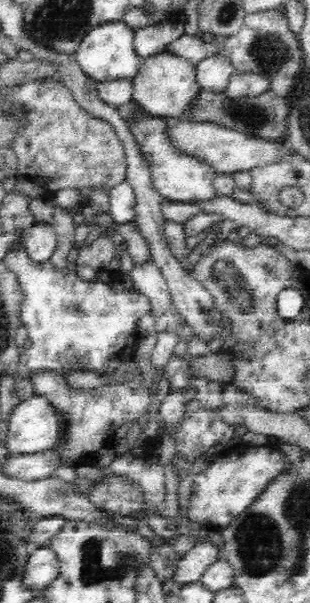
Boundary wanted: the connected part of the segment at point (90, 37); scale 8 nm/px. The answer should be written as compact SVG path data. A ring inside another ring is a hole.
M119 18L101 23L89 29L82 40L81 46L75 55L81 67L88 73L103 80L103 78L117 78L117 76L129 76L133 78L136 66L141 62L131 50L132 31Z

